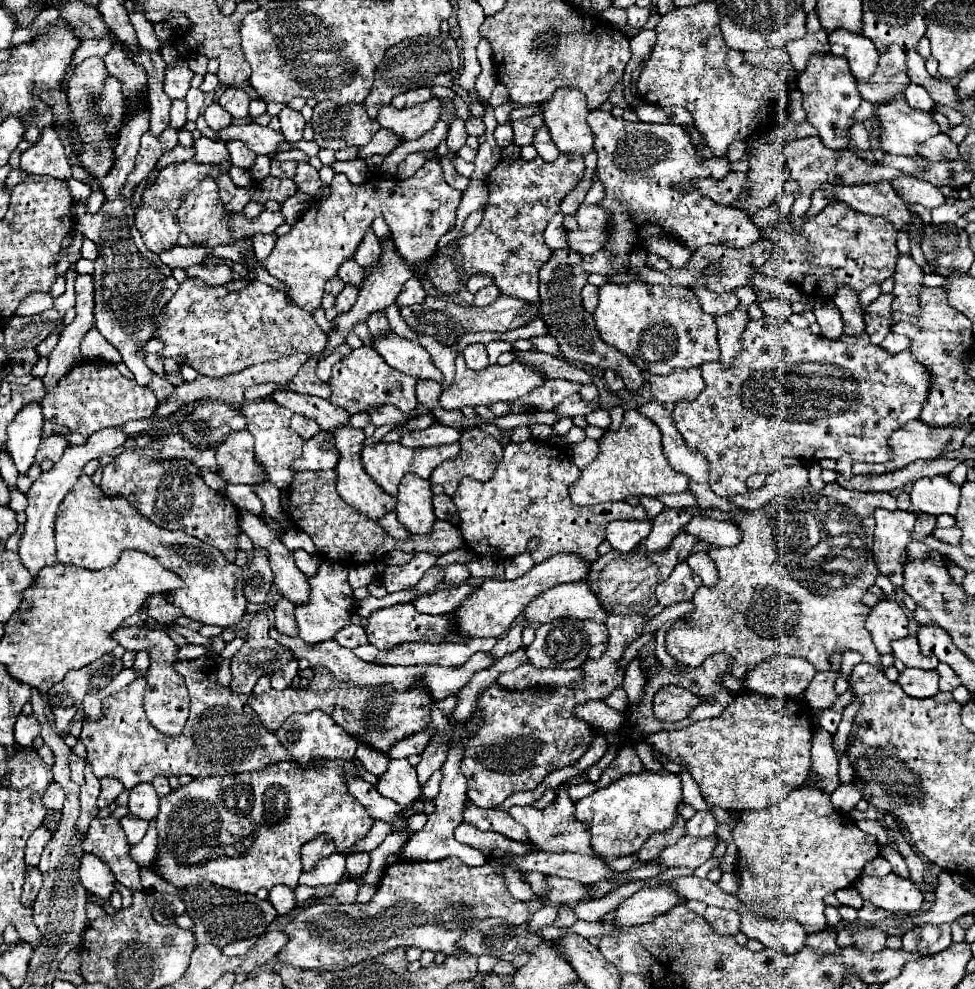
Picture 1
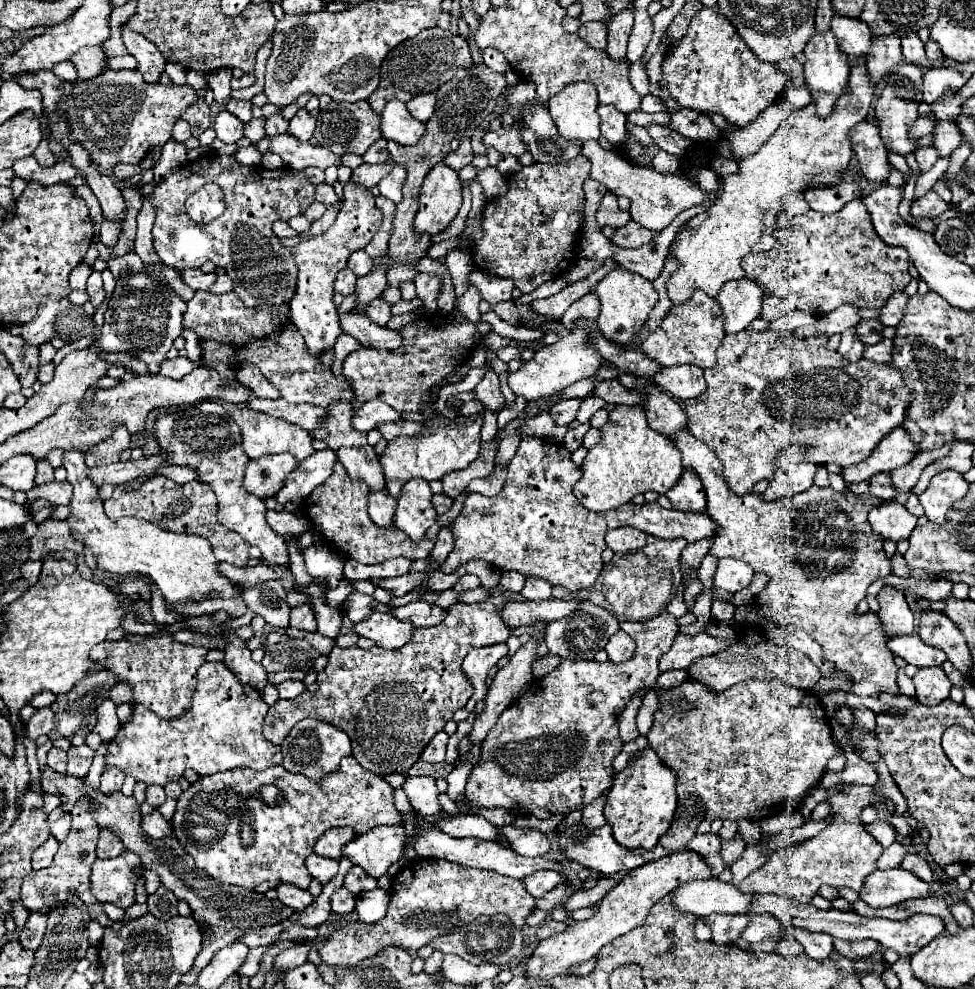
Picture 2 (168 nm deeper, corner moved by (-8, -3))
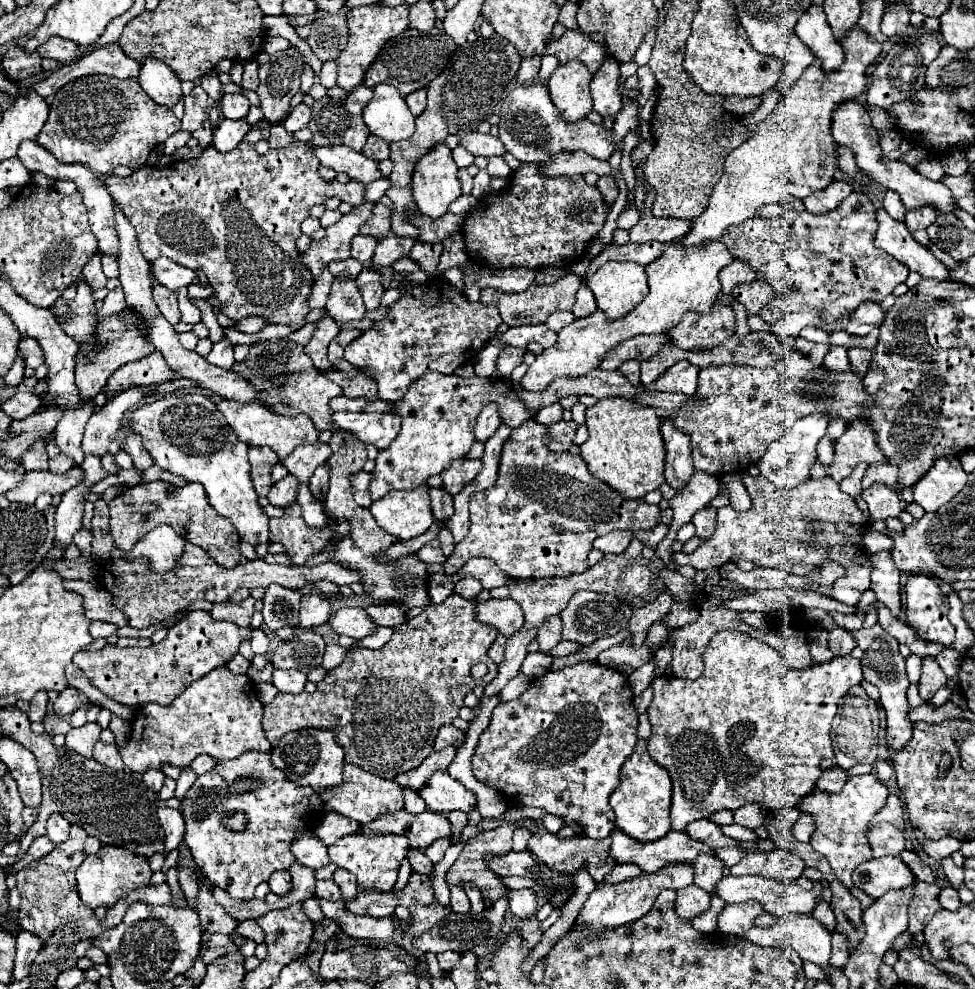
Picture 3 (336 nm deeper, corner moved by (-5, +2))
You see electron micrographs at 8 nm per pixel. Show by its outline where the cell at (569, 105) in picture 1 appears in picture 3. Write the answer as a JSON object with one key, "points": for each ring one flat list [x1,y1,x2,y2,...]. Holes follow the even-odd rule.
{"points":[[579,60,567,62,551,74,547,82,549,94,565,122,577,122,581,118,587,118,587,114,593,110,589,92,591,78,593,76,589,74,587,66]]}

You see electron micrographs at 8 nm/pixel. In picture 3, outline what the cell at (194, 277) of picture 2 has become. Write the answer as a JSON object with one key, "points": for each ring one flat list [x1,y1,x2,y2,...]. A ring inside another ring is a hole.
{"points":[[169,258,153,260,153,274,169,290,177,290,177,288,189,286,193,282,193,278,197,276,191,268,181,268,179,264,171,262]]}

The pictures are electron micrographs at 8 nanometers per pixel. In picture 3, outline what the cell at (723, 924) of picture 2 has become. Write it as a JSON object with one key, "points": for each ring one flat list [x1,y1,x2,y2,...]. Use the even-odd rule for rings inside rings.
{"points":[[693,886,677,890,677,900,675,900,675,912,679,918,693,920,695,916,701,916,709,910,711,906,711,894]]}

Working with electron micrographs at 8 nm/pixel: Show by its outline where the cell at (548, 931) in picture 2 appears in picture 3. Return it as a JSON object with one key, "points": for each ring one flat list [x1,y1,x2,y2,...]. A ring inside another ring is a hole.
{"points":[[531,918,531,920,525,920,523,922,521,938,523,938,523,942,529,948,535,948,541,942,541,936,543,936,543,928,541,928,541,922,537,918]]}

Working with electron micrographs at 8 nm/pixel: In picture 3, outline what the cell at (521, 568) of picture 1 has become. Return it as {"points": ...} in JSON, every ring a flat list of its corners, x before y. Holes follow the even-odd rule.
{"points":[[554,615,537,628,535,640,539,642,539,652,549,652,557,642,561,642,562,620,559,615]]}

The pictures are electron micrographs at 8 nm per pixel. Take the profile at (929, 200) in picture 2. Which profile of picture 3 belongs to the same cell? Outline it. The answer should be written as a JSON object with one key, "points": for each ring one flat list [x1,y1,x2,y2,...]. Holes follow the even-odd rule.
{"points":[[921,206,921,208,907,210,905,224,909,230,919,230,919,228,931,226,935,218,937,218,937,210,933,206]]}

